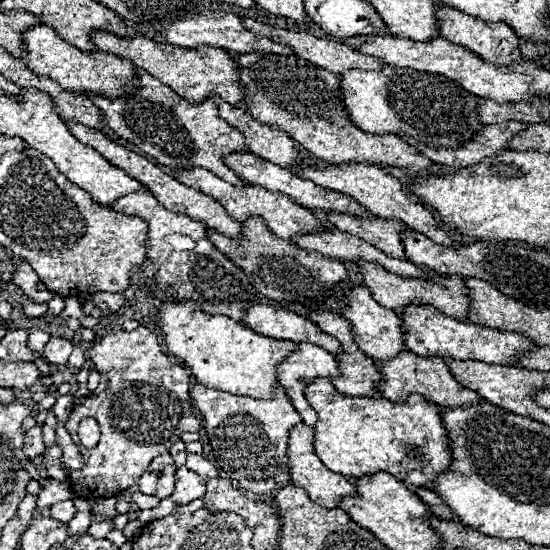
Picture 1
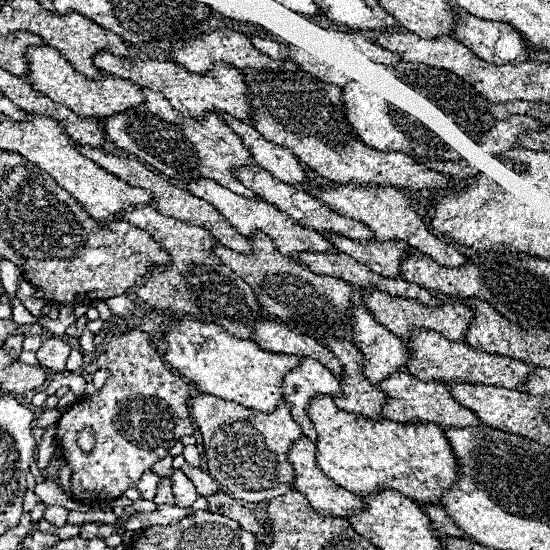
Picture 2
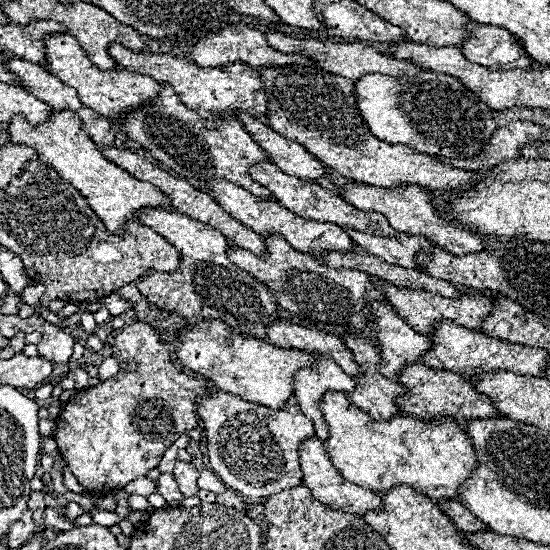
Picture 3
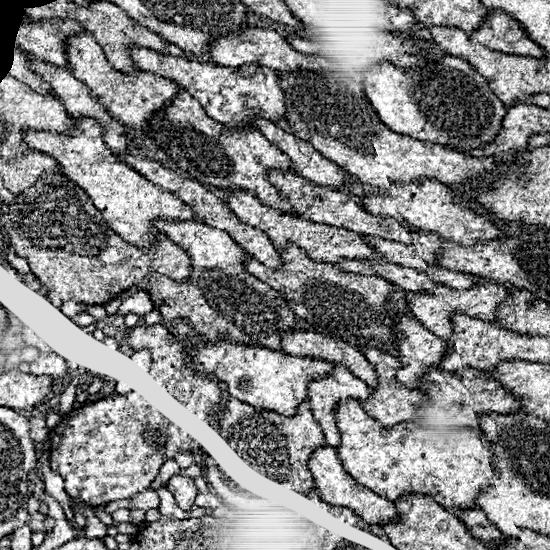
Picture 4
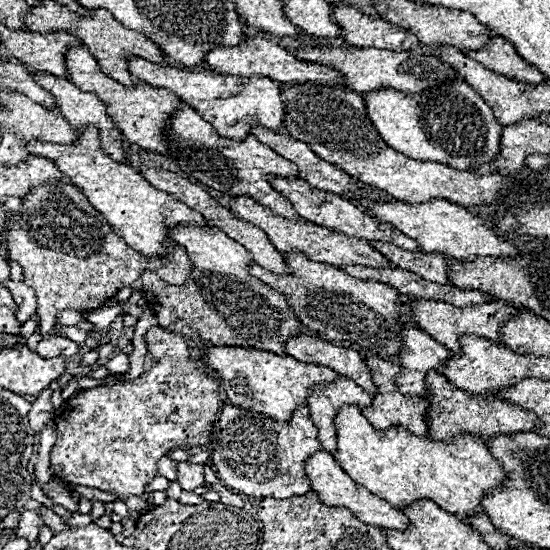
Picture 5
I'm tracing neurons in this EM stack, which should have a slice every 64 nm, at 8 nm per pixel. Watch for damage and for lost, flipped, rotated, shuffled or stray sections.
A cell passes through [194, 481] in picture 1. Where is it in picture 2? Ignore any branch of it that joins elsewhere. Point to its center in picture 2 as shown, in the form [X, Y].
[185, 494]

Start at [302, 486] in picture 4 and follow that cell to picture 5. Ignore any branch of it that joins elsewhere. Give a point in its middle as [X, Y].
[264, 460]

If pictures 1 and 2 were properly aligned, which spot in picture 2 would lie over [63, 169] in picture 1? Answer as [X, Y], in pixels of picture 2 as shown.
[58, 179]

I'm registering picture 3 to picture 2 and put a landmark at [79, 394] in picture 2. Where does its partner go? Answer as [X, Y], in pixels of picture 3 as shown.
[82, 388]

